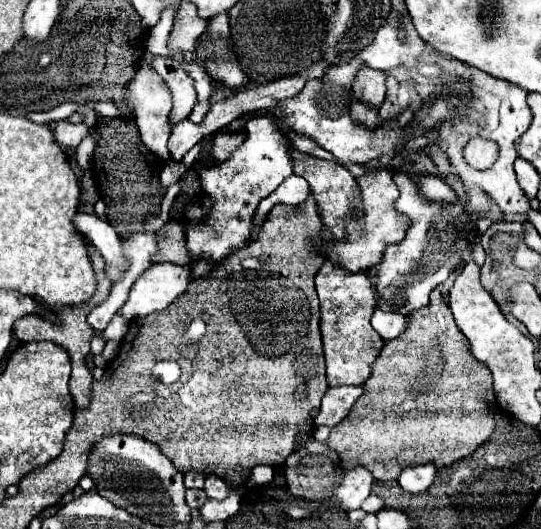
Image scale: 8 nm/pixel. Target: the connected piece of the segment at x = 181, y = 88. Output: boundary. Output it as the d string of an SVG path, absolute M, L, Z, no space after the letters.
M162 58L154 60L154 70L162 76L166 86L172 92L172 110L170 110L170 126L178 124L180 120L186 120L196 104L196 90L194 80L182 70L182 64L174 58Z

